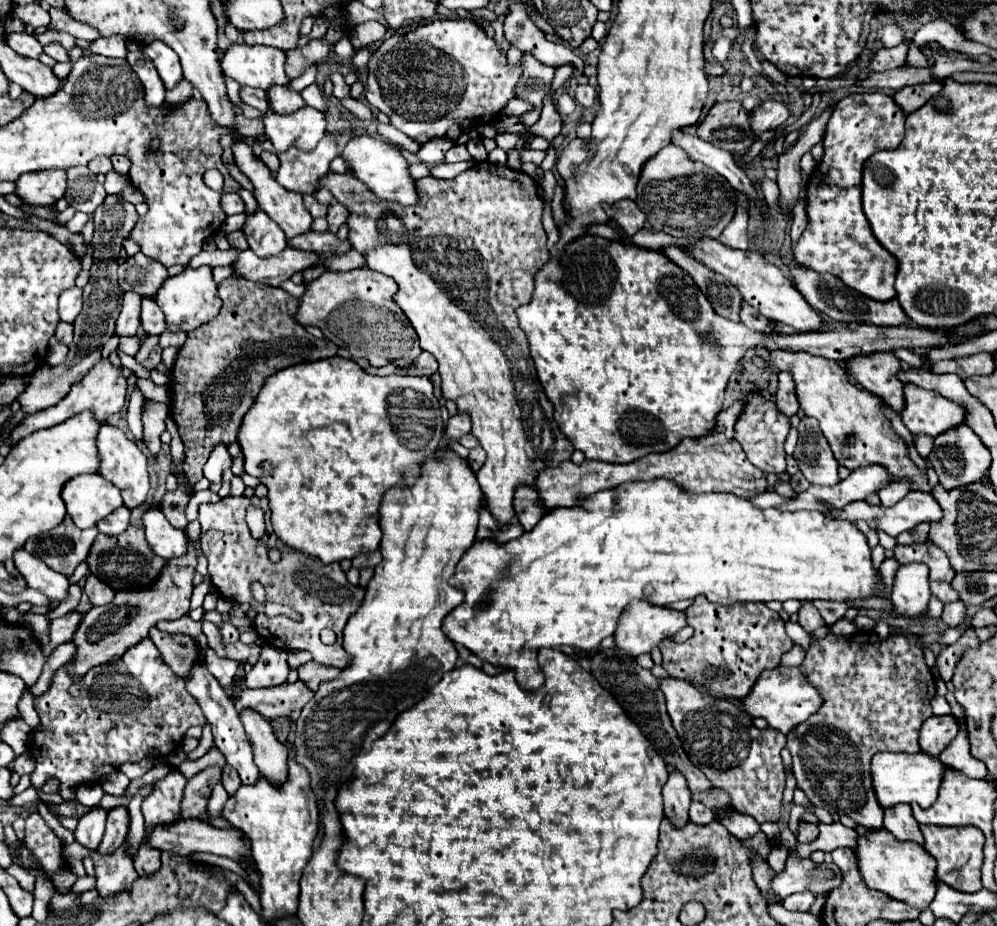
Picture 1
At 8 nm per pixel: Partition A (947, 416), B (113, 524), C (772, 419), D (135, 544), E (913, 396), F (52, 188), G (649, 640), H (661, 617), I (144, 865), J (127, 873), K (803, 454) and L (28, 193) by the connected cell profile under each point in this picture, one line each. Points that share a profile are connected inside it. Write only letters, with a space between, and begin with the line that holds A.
A E
B
C
D
F L
G H
I
J
K

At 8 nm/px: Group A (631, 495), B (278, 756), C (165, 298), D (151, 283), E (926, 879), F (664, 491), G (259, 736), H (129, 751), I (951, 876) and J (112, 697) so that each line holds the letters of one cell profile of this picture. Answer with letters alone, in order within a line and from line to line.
A F
B G
C
D
E
H J
I

